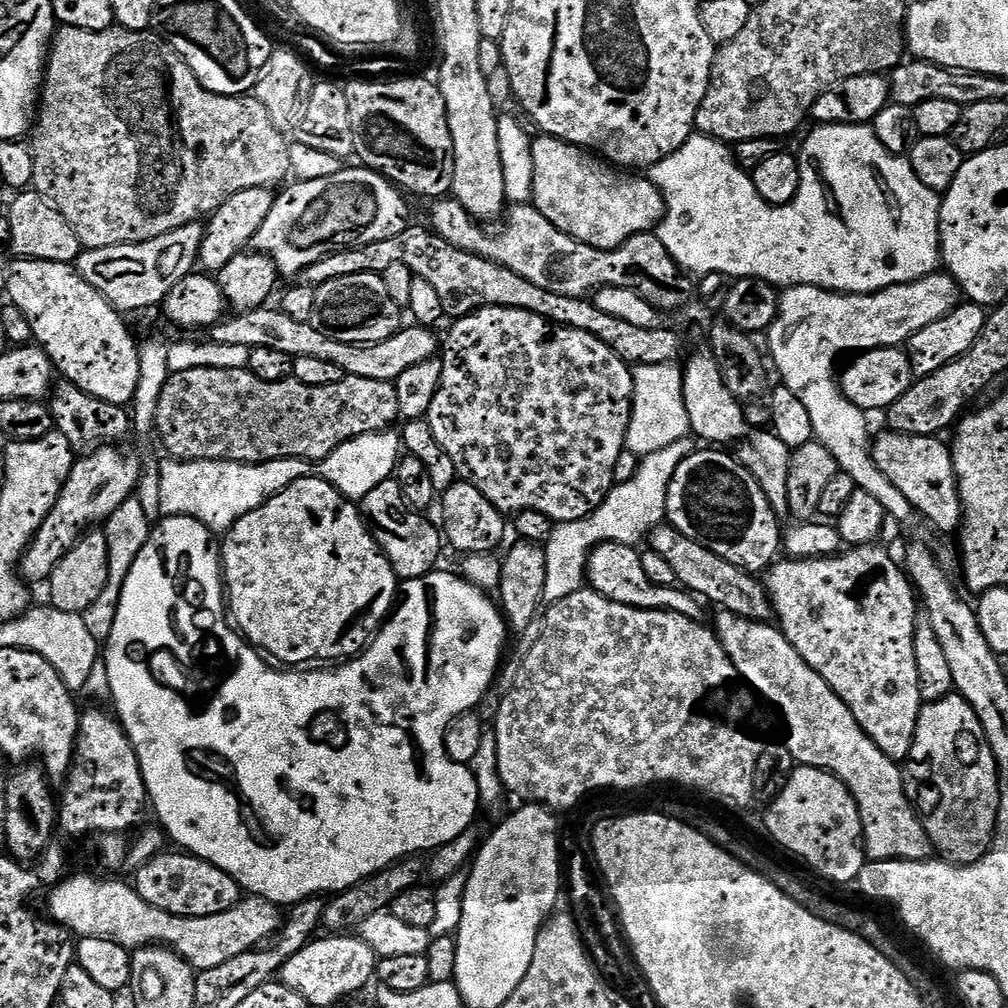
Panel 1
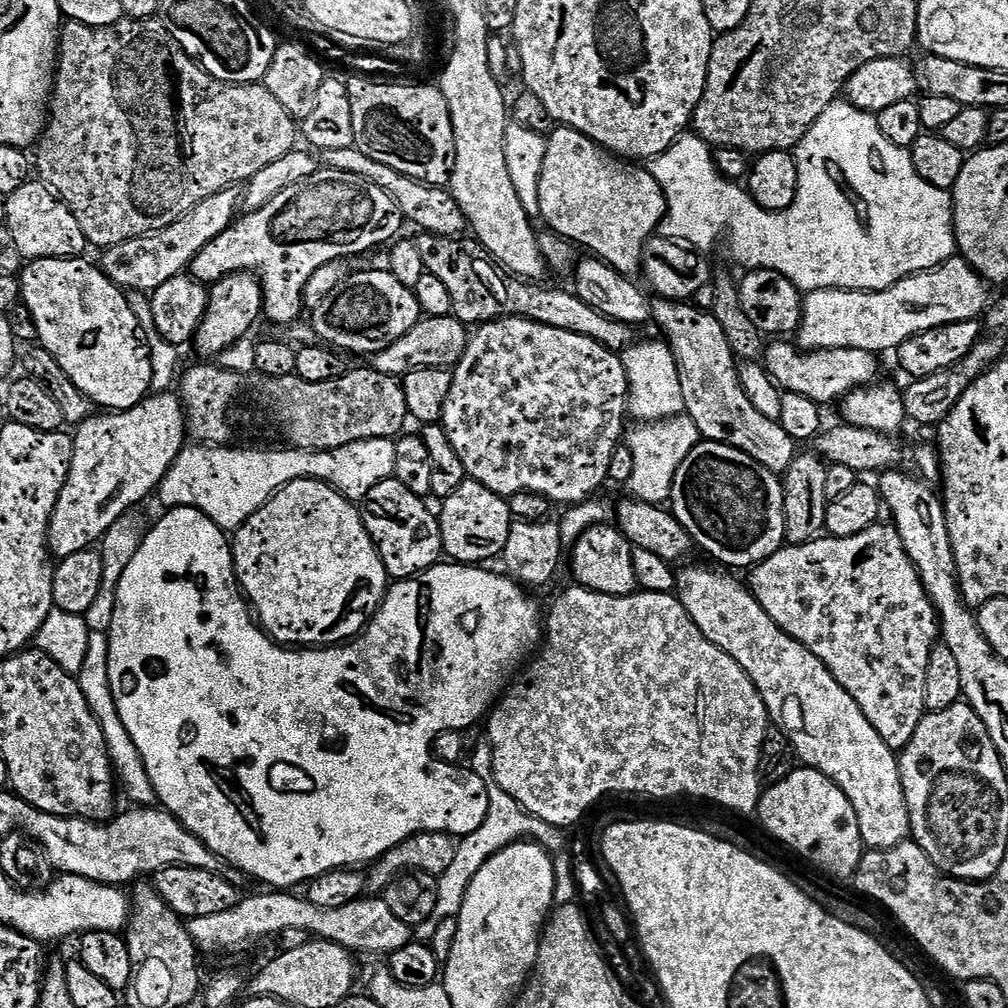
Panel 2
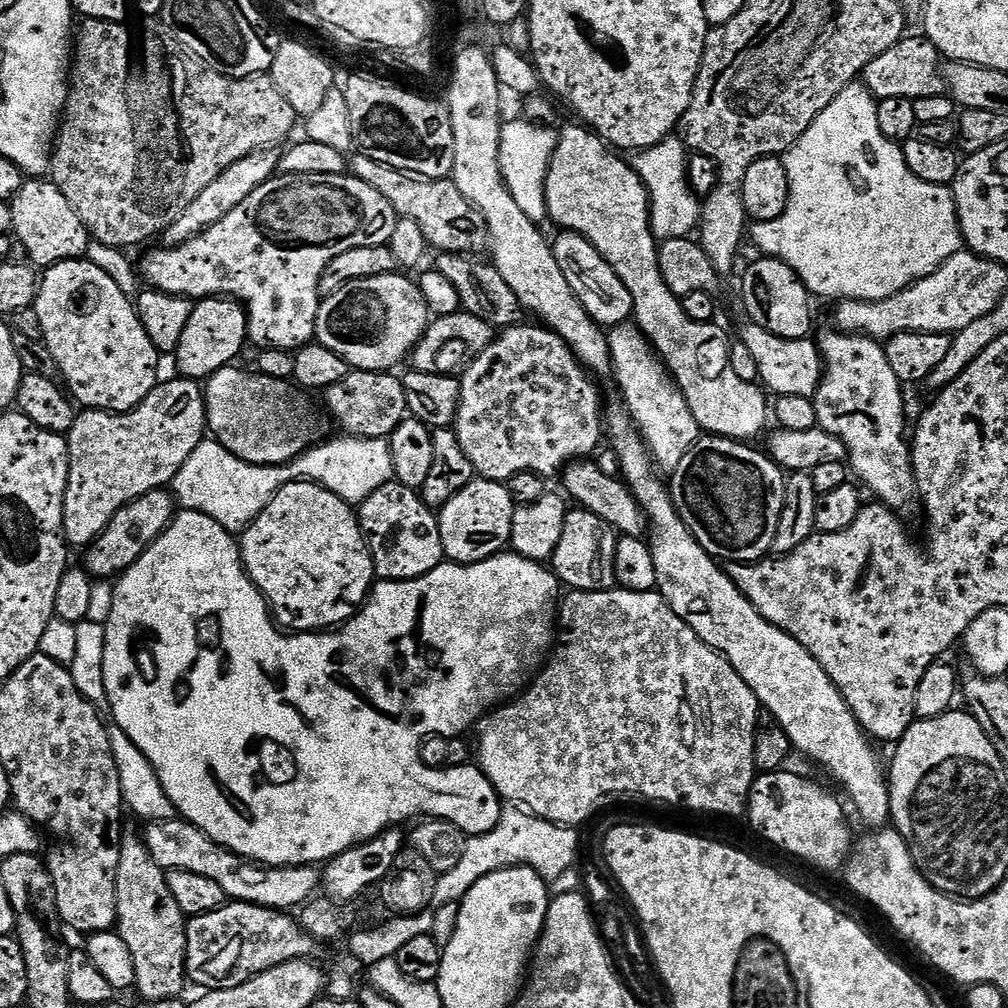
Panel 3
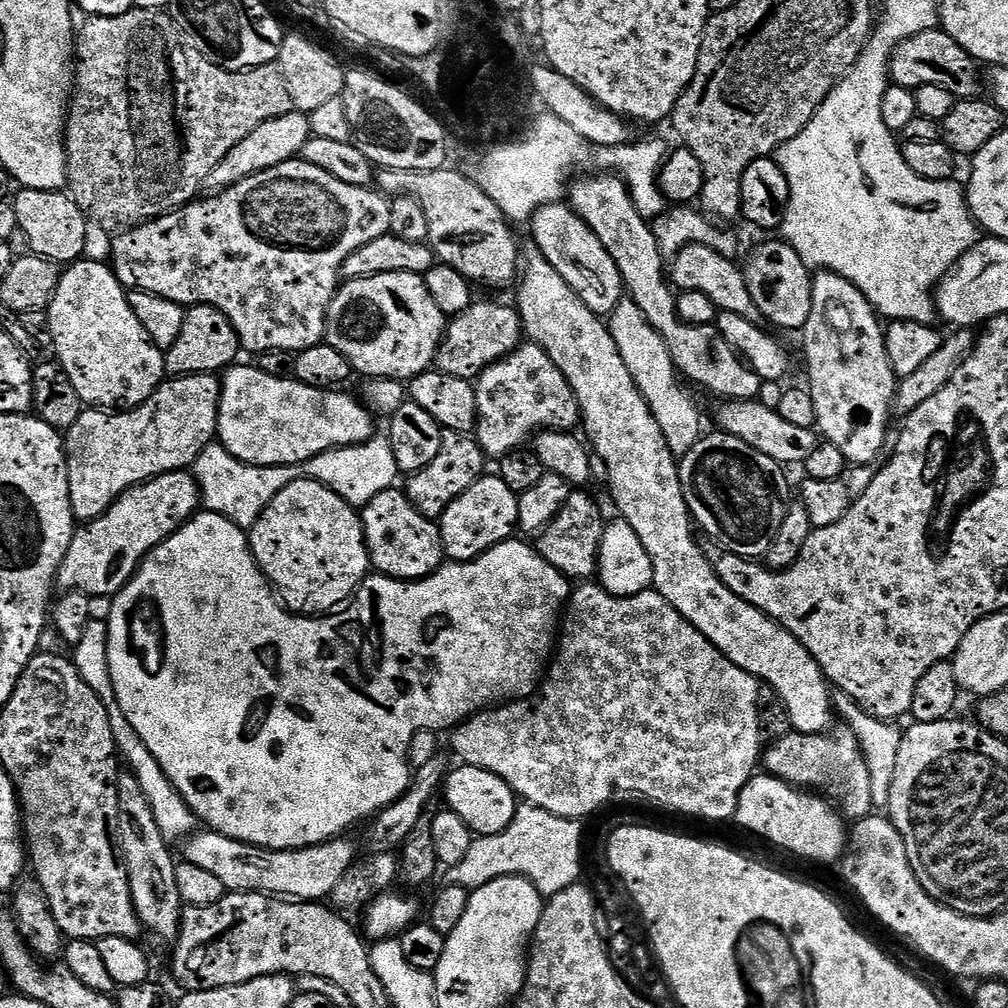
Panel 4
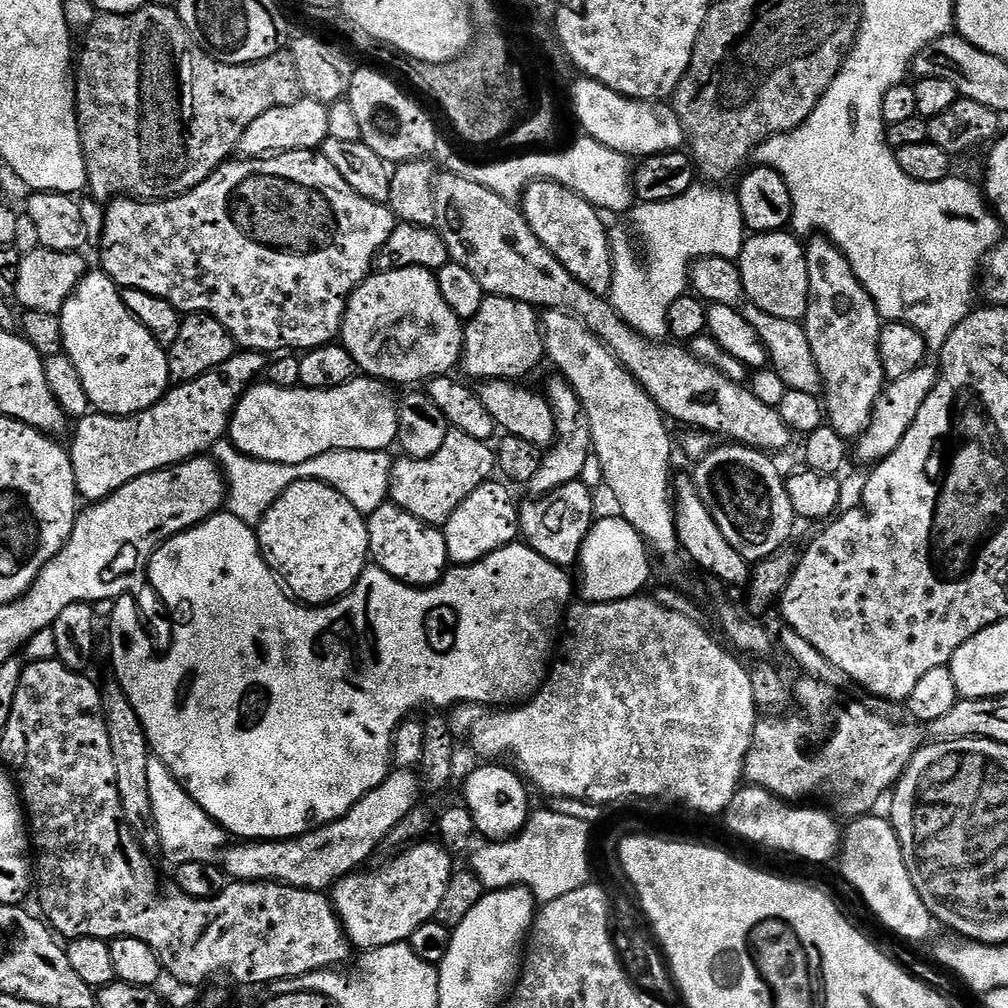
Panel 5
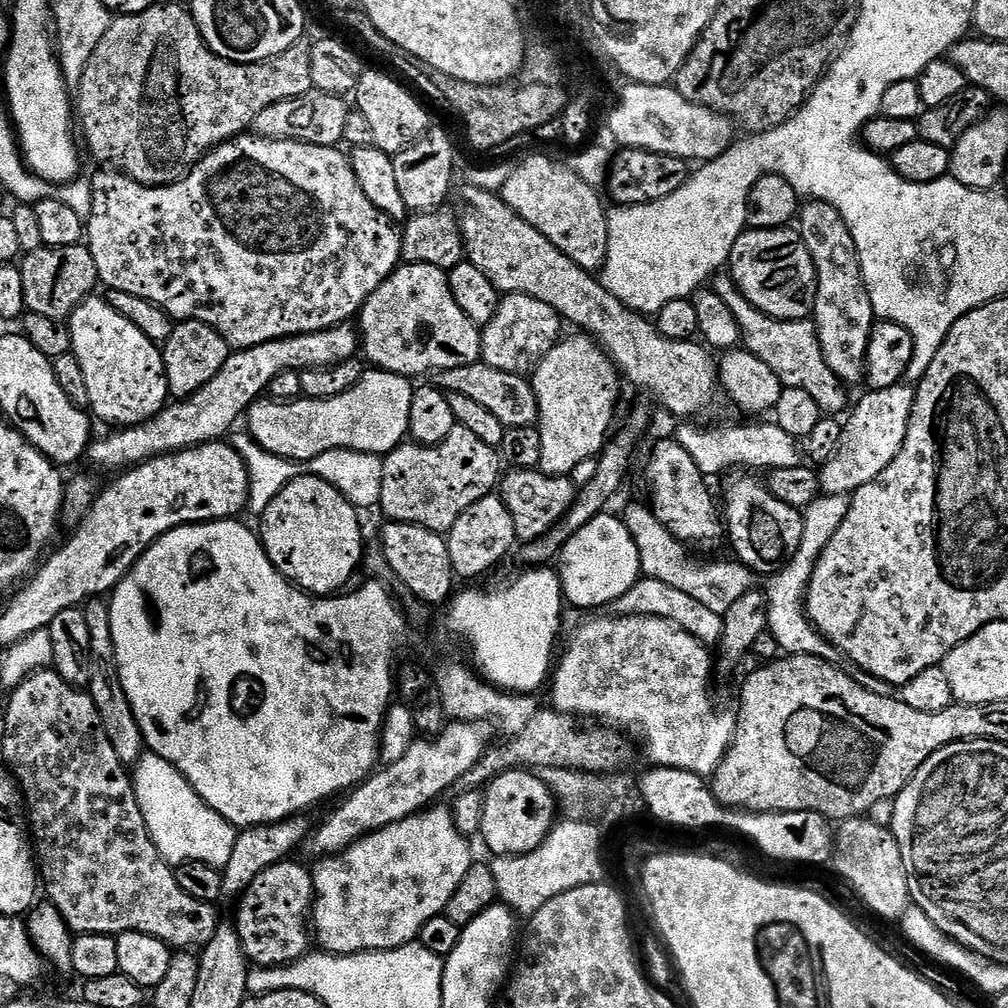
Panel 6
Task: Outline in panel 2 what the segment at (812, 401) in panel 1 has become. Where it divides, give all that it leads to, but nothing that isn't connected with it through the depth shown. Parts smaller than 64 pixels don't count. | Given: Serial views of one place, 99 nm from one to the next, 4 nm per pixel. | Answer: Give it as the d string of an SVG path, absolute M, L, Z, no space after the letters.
M953 258L942 261L936 268L915 272L913 276L904 276L897 284L881 292L847 292L841 288L809 292L802 300L798 344L804 350L857 348L877 354L888 351L891 353L899 348L902 342L906 342L906 338L914 338L914 334L919 332L934 330L938 326L946 326L954 322L977 319L989 303L987 287L989 288L989 285L984 277L976 273L967 260Z

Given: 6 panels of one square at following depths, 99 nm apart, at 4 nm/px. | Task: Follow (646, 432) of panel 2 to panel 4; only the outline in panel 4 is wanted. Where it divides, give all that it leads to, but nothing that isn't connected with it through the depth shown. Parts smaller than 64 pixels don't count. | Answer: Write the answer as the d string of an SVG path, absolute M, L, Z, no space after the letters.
M631 298L621 300L607 321L607 326L618 346L618 354L622 354L622 362L626 362L626 370L630 370L654 418L658 418L658 426L662 426L662 434L673 456L679 458L694 450L702 435L700 412L687 392L689 389L682 383L682 377L676 370L676 363L670 358L670 350L662 334L658 334L658 330L654 330L654 326L646 322L642 310L638 310L638 306Z

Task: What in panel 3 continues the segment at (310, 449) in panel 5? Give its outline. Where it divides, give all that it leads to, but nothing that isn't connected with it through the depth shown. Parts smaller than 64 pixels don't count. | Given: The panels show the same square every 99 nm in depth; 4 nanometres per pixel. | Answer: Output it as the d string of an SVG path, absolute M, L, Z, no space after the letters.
M229 366L208 377L203 389L208 432L230 454L246 462L289 464L321 439L320 420L295 383Z

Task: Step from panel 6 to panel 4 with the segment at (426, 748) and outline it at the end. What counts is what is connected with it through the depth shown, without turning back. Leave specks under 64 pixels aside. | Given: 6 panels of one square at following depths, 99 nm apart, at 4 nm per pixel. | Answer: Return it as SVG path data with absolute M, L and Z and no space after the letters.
M197 830L183 841L183 859L215 874L228 892L266 892L281 898L324 902L331 897L342 876L357 863L356 844L348 839L327 840L324 844L309 848L270 850L238 842L221 832Z

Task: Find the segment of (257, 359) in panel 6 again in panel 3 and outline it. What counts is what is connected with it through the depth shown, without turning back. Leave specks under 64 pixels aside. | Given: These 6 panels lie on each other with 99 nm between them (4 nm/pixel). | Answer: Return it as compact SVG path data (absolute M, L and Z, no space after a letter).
M175 378L176 380L168 380L157 383L156 389L143 400L139 406L133 408L130 412L102 412L99 410L84 410L79 413L74 422L74 426L68 431L68 485L66 486L66 494L64 495L64 522L63 534L65 541L71 546L89 547L93 540L100 536L102 530L105 529L110 522L110 518L114 518L114 514L118 510L122 510L122 506L126 506L132 500L137 500L142 494L147 492L155 492L163 489L165 486L171 485L172 479L178 474L178 470L182 466L182 462L186 462L186 458L190 458L190 454L194 454L194 450L198 450L198 446L206 438L208 432L208 411L204 405L204 389L197 381L186 380L183 378Z

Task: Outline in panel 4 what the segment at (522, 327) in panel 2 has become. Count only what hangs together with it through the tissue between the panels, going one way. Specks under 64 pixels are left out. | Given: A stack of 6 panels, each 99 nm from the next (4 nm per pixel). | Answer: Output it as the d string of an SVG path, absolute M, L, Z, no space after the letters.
M531 342L521 343L506 358L484 369L475 381L476 427L474 438L485 457L499 458L523 449L541 430L572 430L581 423L578 398L550 362L550 354Z

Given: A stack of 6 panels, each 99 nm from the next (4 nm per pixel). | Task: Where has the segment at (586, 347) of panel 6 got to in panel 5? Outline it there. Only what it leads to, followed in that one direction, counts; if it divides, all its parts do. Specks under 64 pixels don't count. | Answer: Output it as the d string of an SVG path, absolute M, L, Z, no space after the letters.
M556 374L553 377L546 389L546 395L554 414L558 439L545 451L542 470L538 470L538 474L534 474L532 481L526 485L527 491L532 491L529 493L533 497L549 496L554 490L578 480L582 474L582 466L586 466L586 458L592 452L592 435L584 418L584 407L580 404L578 394L563 376Z

